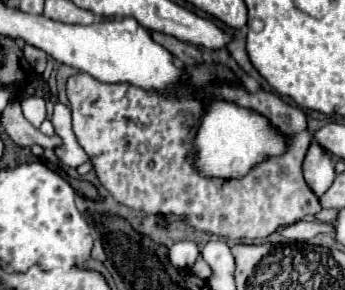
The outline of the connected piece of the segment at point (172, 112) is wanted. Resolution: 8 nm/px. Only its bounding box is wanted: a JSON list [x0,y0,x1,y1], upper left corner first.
[68,73,322,239]

